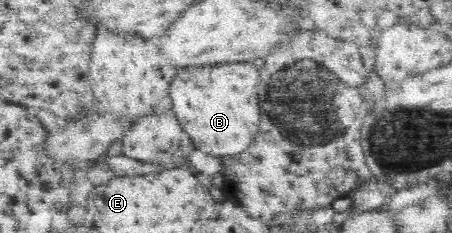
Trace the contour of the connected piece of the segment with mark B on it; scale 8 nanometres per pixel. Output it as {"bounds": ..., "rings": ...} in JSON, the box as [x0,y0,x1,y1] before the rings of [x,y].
{"bounds":[162,61,261,157],"rings":[[[220,61],[202,64],[202,66],[190,66],[190,68],[176,64],[172,82],[166,88],[165,100],[170,100],[170,102],[164,102],[162,107],[180,127],[181,132],[186,132],[192,138],[192,144],[196,150],[218,157],[239,155],[242,150],[246,150],[252,144],[254,136],[260,130],[261,118],[260,110],[258,110],[258,96],[256,96],[259,80],[258,72],[256,72],[258,67],[256,63],[238,61]]]}

